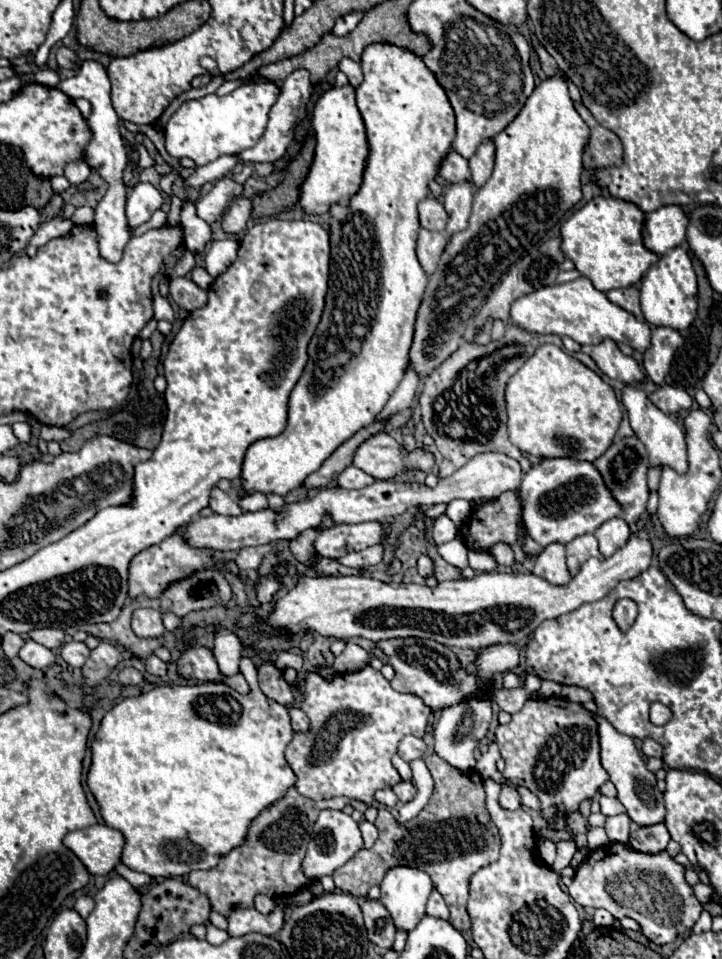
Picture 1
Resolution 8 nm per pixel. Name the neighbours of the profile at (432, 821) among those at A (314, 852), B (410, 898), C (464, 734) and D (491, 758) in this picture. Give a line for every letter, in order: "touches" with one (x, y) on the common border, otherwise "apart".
A: touches (347, 861)
B: touches (411, 867)
C: touches (450, 763)
D: touches (478, 773)

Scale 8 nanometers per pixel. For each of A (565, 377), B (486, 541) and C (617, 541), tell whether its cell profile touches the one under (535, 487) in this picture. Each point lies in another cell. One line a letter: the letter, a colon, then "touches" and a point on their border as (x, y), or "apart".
A: touches (566, 457)
B: touches (520, 516)
C: touches (605, 521)

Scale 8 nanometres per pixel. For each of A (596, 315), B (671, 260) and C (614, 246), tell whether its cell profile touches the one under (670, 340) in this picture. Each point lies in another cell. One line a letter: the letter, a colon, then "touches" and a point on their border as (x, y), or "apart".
A: touches (650, 341)
B: touches (666, 325)
C: apart

